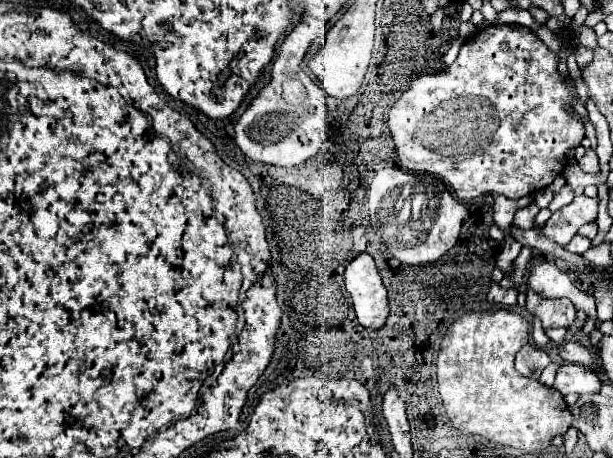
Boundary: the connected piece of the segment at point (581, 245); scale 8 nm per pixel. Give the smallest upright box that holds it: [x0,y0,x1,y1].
[566,235,592,253]

